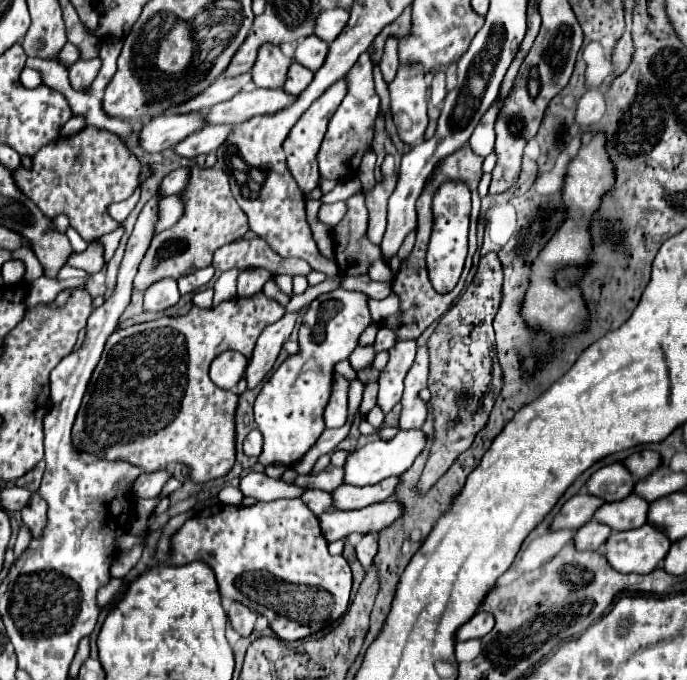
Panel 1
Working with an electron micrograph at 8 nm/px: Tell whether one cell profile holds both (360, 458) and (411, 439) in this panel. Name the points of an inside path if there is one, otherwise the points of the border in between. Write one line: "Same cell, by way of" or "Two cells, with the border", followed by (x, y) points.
Same cell, by way of (387, 457)

